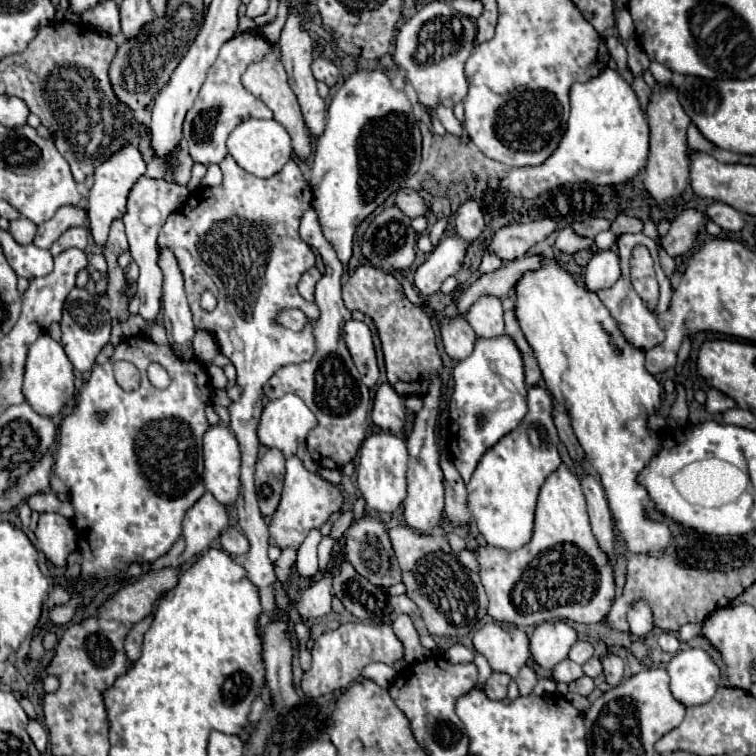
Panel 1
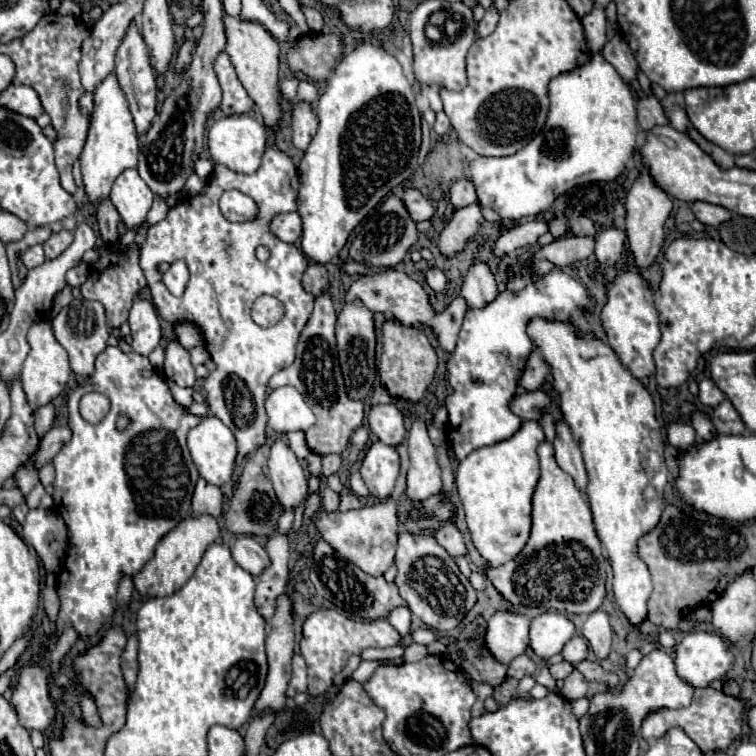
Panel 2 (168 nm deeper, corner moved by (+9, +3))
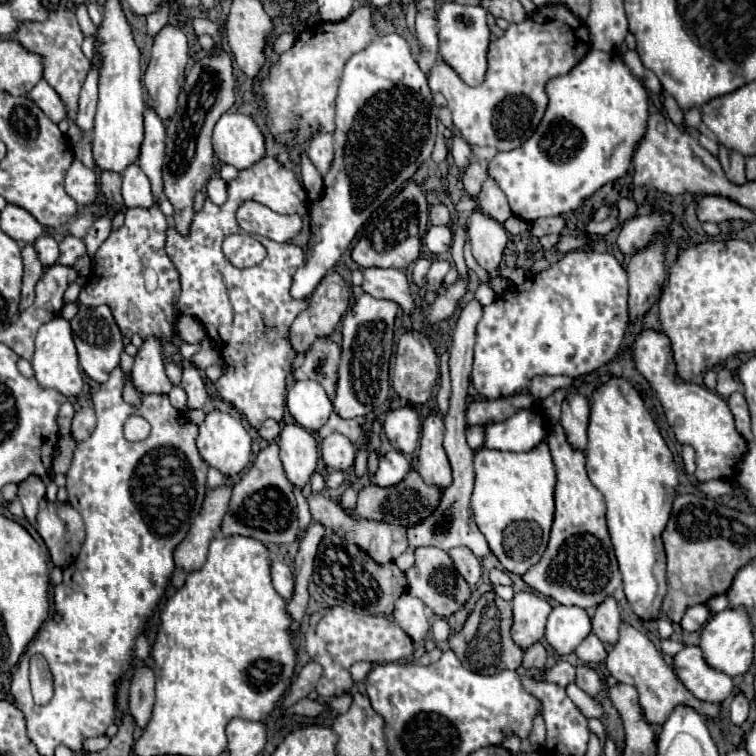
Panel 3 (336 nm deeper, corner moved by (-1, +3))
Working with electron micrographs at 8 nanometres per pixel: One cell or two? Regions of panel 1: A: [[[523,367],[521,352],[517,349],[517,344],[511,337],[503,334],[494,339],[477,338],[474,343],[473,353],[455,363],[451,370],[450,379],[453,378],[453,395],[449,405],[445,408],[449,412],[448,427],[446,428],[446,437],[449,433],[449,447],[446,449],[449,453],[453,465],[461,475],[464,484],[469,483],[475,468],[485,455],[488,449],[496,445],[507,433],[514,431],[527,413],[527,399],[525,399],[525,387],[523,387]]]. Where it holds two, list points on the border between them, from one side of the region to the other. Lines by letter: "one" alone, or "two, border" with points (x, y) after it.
A: one

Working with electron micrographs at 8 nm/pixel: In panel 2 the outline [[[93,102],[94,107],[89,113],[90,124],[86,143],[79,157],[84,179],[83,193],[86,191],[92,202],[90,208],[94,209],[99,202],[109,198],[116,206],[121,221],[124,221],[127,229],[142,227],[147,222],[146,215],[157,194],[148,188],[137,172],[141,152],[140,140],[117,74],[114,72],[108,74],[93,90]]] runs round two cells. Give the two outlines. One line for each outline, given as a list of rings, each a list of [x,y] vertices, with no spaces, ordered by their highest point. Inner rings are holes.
[[[110,73],[97,88],[93,90],[93,102],[91,113],[89,113],[90,124],[84,149],[79,157],[82,177],[84,179],[83,193],[86,191],[90,198],[91,206],[109,198],[110,191],[116,178],[128,170],[137,167],[139,163],[140,140],[130,113],[129,103],[122,90],[117,74]]]
[[[137,167],[124,170],[114,181],[109,195],[127,229],[142,227],[147,222],[146,215],[155,198],[157,194],[140,178]]]

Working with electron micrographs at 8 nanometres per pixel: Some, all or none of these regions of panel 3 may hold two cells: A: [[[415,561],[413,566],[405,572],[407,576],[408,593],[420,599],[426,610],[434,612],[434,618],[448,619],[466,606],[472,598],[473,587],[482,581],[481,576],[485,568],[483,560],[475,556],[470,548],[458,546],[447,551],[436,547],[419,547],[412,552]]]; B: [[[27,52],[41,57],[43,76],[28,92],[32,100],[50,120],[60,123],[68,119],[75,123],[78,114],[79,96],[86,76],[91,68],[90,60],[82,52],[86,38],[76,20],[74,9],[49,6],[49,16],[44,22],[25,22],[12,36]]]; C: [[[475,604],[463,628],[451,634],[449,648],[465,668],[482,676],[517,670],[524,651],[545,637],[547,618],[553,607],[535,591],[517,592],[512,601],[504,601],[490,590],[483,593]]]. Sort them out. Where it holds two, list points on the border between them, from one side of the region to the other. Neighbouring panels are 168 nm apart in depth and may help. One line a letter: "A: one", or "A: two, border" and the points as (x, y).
A: two, border (447, 551), (457, 572), (472, 587)
B: two, border (42, 79), (53, 89), (65, 105), (66, 118)
C: two, border (511, 601), (510, 610), (512, 615), (510, 617), (509, 634), (513, 641), (525, 650)

